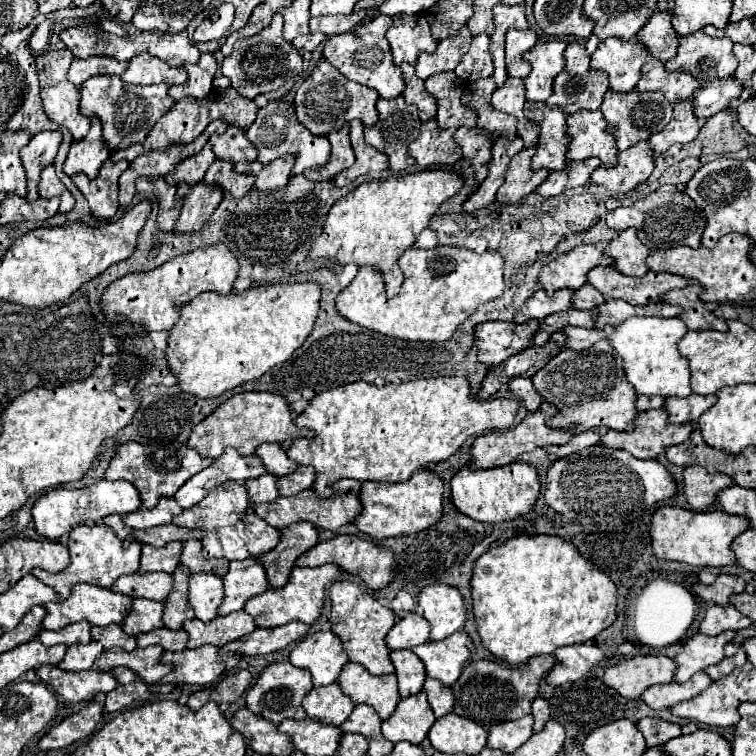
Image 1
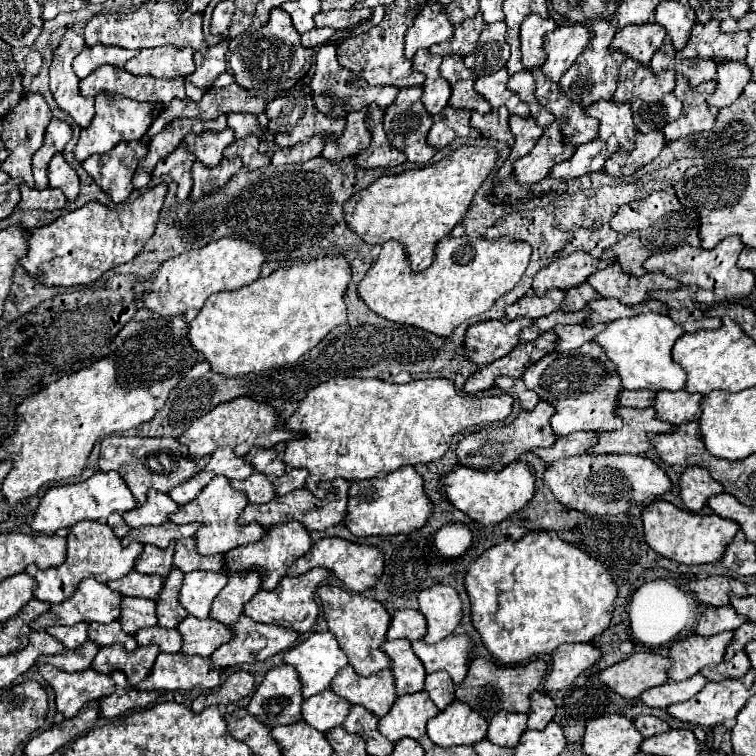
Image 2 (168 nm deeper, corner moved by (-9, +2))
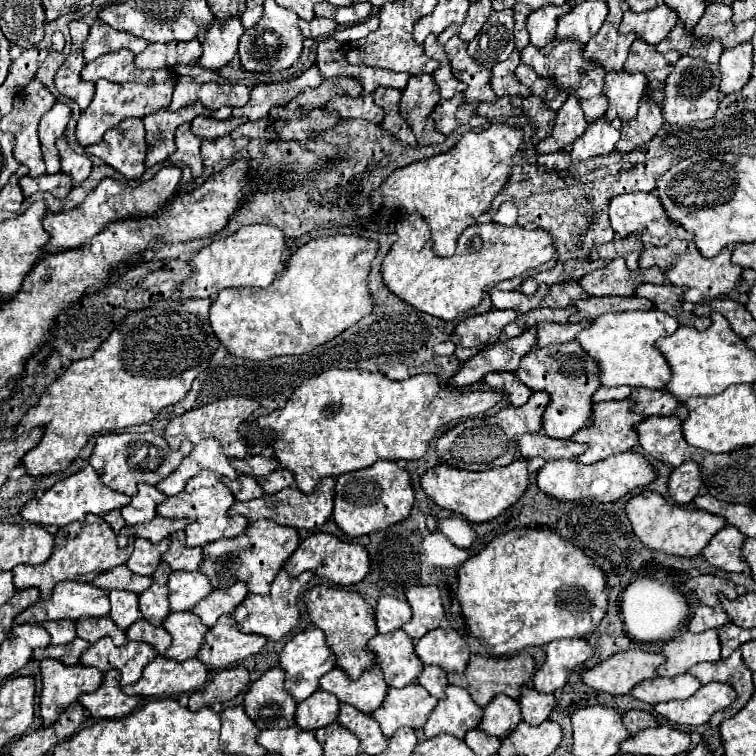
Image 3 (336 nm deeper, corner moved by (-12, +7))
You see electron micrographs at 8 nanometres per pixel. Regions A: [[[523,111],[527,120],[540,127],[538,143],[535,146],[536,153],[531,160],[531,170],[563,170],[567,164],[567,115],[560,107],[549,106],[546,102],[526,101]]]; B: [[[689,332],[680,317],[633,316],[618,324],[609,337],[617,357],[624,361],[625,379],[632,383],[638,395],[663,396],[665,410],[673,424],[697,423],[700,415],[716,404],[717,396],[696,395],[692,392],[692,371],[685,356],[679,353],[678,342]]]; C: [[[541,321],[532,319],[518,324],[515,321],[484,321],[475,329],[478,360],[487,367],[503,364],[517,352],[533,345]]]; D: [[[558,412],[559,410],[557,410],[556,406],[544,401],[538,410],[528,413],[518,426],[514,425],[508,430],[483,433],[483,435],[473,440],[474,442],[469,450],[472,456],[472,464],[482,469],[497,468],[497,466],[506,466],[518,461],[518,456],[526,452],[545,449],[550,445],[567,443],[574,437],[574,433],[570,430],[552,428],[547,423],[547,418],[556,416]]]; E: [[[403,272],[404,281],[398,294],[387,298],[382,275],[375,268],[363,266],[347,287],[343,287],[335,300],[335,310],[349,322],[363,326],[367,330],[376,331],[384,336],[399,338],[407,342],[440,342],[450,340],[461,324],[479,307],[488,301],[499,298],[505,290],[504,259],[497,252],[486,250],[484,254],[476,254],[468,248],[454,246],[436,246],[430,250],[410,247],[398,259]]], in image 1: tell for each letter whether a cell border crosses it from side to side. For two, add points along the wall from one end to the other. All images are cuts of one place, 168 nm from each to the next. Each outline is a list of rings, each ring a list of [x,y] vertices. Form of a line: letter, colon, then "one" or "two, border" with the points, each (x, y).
A: one
B: two, border (692, 394), (686, 397), (669, 396), (665, 398)
C: one
D: one
E: one

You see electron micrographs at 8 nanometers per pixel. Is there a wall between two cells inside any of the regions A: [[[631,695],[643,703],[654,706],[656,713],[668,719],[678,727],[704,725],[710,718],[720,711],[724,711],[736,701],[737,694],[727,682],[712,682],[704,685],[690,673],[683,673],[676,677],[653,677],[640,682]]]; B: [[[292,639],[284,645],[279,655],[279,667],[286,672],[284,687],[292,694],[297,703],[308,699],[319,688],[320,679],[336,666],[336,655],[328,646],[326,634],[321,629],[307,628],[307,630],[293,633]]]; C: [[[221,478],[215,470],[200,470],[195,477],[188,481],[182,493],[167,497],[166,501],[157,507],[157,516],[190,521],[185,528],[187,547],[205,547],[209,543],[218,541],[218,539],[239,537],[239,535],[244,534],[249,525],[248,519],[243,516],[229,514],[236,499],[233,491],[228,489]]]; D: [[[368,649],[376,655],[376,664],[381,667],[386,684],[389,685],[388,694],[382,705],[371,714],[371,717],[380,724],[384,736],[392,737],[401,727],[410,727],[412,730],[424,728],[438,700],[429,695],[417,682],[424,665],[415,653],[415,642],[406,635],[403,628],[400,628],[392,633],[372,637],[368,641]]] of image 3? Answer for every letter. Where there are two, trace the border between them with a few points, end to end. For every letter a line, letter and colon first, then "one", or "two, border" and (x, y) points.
A: two, border (702, 684), (693, 694), (685, 699), (665, 700), (654, 706)
B: one
C: one
D: two, border (417, 682), (408, 683), (401, 687), (389, 687)

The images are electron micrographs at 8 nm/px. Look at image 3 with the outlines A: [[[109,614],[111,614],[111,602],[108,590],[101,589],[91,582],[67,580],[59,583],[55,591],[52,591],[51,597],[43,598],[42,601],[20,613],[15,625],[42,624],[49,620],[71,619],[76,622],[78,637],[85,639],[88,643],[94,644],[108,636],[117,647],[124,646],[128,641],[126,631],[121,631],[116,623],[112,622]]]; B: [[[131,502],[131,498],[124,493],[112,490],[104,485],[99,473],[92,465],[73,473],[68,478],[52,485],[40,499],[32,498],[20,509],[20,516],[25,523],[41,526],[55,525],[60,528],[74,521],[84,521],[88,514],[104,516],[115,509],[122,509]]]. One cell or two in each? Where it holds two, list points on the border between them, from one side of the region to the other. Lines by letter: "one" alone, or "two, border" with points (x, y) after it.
A: two, border (108, 616), (87, 616), (74, 621)
B: one

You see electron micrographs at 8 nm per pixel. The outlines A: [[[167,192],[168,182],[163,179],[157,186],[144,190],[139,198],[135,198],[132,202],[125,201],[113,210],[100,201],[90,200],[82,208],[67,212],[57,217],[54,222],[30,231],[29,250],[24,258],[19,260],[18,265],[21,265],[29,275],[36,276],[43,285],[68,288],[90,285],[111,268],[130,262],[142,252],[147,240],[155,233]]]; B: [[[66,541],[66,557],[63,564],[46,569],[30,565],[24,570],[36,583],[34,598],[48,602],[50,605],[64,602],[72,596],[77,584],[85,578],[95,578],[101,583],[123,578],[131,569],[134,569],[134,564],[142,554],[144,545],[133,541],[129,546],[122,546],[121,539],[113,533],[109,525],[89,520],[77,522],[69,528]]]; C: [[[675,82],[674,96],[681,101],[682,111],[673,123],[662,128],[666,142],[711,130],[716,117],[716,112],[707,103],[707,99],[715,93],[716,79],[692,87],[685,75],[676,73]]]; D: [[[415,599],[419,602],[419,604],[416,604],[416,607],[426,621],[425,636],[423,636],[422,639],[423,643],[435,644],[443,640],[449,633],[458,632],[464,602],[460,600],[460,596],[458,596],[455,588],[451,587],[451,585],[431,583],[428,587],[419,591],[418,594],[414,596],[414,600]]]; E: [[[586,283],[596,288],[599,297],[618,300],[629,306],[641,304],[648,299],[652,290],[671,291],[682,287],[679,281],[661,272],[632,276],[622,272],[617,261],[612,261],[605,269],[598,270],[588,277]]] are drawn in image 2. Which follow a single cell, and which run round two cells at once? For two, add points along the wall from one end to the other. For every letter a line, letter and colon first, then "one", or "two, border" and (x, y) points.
A: one
B: one
C: one
D: one
E: one

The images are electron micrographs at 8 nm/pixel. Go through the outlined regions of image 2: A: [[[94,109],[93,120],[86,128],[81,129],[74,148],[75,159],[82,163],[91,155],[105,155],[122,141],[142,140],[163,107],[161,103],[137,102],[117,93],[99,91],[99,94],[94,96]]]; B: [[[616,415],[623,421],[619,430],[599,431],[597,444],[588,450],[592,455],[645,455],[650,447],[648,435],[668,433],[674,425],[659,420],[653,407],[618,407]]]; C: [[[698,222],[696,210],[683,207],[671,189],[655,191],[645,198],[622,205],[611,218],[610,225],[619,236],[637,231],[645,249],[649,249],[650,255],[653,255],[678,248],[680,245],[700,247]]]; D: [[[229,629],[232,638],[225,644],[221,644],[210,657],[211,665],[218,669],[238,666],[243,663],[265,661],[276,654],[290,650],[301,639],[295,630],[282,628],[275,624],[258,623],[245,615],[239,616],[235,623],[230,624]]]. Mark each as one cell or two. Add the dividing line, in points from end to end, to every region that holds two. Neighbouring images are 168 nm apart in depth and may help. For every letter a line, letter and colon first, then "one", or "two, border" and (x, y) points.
A: one
B: one
C: one
D: one

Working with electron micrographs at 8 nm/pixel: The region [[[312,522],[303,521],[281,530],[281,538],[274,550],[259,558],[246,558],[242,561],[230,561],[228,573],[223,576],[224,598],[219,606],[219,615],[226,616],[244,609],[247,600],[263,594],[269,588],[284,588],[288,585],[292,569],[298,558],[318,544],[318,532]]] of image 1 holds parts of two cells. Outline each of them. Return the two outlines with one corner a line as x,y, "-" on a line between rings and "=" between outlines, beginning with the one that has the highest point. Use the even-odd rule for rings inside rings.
308,521
295,523
281,530
278,546
259,557
260,563
266,569
271,588
284,588
288,585
298,558
319,543
318,531
=
259,558
230,561
228,573
223,576
223,585
224,598
219,606
221,616
239,612
247,600
271,588

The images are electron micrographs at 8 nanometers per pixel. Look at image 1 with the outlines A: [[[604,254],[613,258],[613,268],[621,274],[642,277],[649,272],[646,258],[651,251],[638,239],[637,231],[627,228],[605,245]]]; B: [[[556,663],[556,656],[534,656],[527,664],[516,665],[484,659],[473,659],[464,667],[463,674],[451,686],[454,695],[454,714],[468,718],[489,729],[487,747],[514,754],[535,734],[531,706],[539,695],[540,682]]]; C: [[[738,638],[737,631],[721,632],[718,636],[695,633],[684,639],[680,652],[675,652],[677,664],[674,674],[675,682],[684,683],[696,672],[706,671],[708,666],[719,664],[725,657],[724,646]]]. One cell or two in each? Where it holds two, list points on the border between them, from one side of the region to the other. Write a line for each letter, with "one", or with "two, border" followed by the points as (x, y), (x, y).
A: one
B: two, border (530, 715), (501, 721), (488, 728)
C: one

